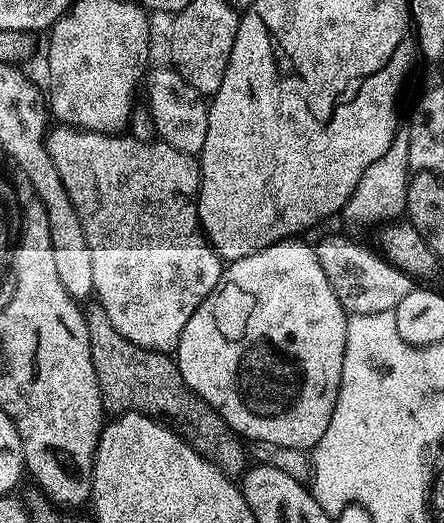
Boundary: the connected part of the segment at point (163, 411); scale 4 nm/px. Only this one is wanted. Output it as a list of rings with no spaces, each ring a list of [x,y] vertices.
[[[99,304],[87,307],[84,319],[90,336],[90,360],[94,360],[94,372],[98,376],[105,411],[144,414],[171,424],[184,441],[214,463],[227,478],[239,479],[250,465],[245,443],[221,420],[214,408],[193,394],[186,380],[182,380],[182,372],[175,361],[168,354],[147,350],[123,338],[110,324]]]

